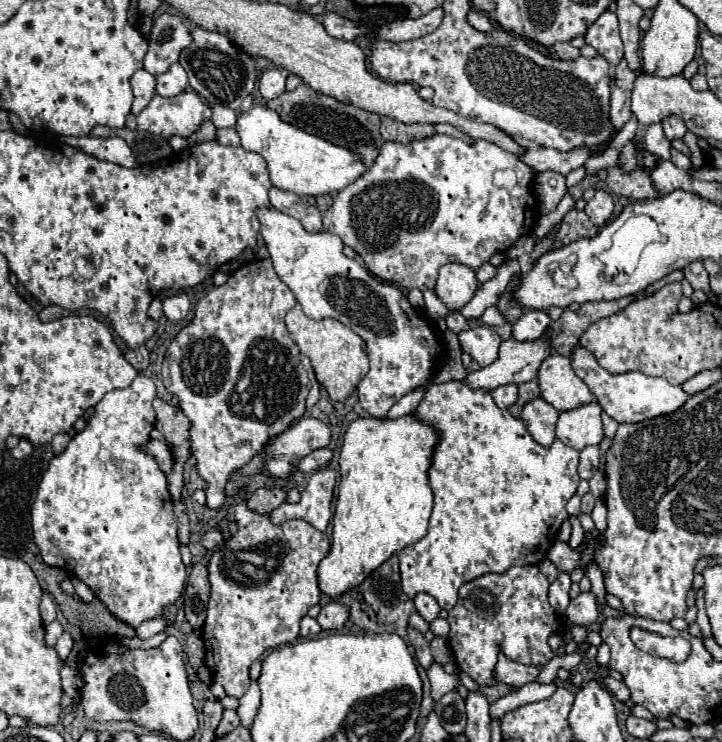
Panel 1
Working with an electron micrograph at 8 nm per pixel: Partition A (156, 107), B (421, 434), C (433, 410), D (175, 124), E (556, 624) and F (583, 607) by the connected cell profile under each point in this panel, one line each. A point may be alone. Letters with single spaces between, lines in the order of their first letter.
A D
B
C
E
F

